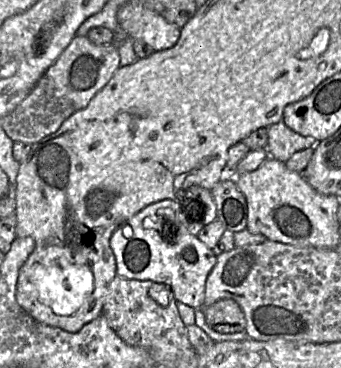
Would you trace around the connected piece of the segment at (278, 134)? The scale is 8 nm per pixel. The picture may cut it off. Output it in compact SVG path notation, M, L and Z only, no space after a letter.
M283 121L268 127L268 157L285 163L294 153L314 148L316 141L312 137L302 136L291 130Z

